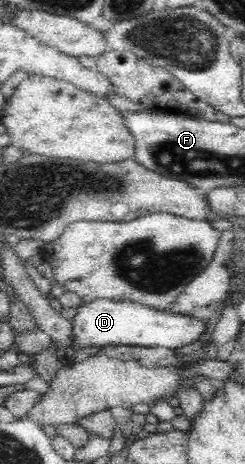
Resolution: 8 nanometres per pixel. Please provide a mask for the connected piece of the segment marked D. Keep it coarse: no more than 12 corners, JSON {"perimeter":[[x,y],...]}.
{"perimeter":[[94,299],[71,323],[72,347],[177,349],[202,320]]}

